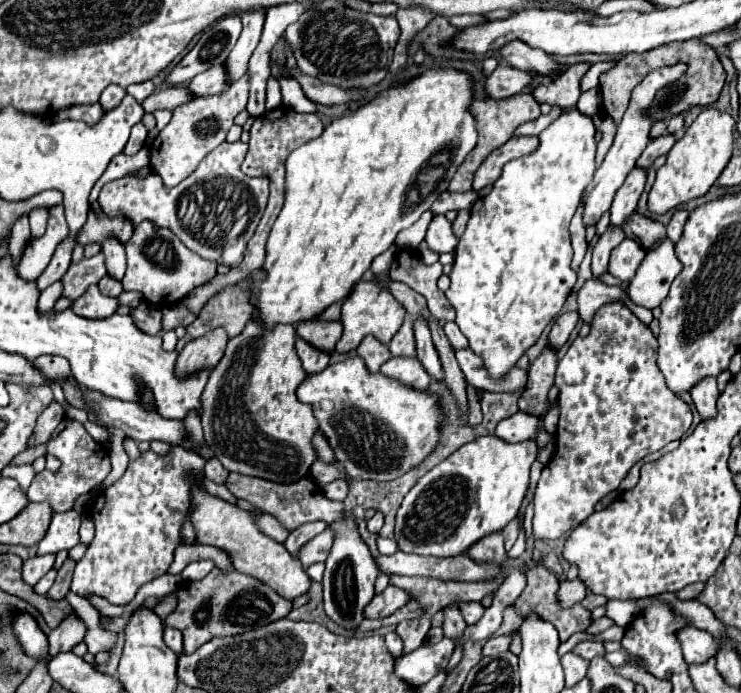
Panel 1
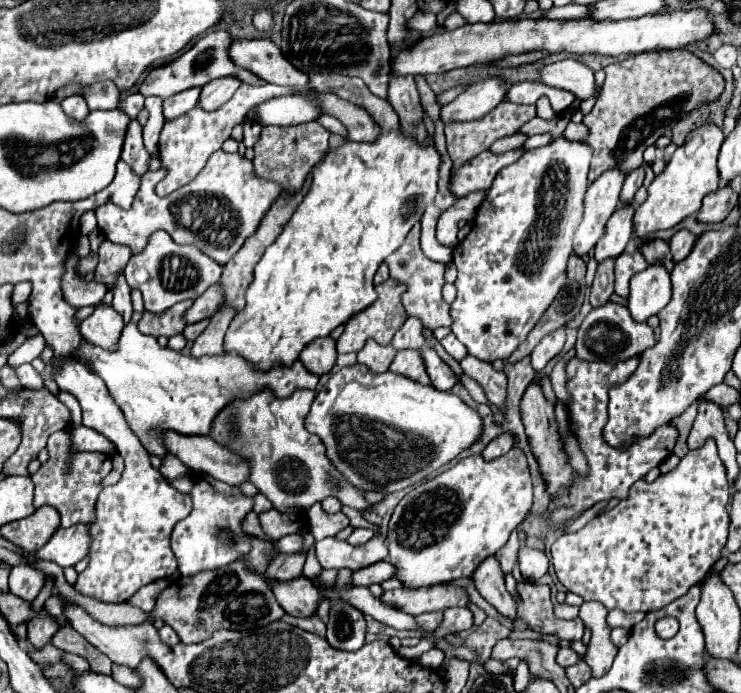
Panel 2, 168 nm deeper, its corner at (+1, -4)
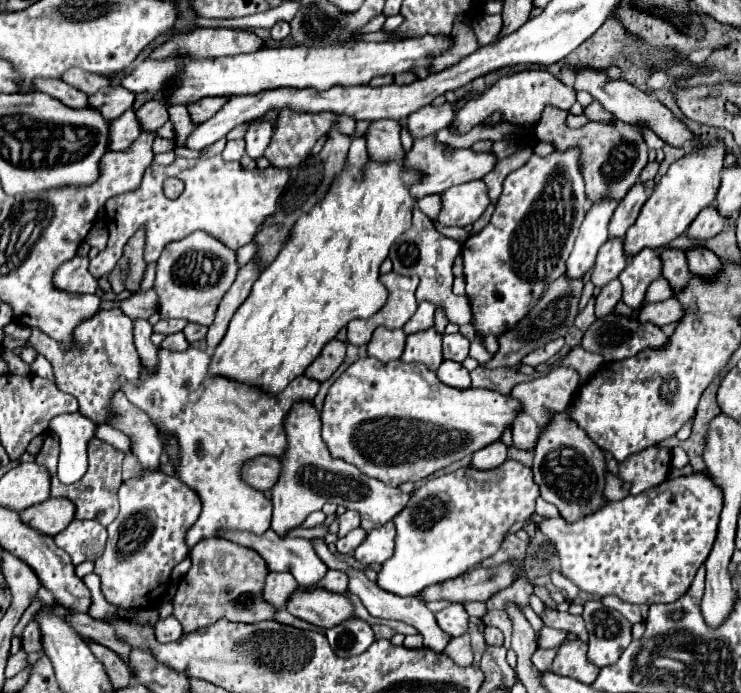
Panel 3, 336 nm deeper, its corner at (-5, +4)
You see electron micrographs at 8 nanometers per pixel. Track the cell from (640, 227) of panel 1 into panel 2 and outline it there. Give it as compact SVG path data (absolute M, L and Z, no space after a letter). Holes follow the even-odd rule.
M652 240L652 242L644 244L640 250L642 250L644 258L648 260L648 264L662 264L662 266L666 266L668 272L672 272L674 260L672 260L668 242L664 242L664 240Z

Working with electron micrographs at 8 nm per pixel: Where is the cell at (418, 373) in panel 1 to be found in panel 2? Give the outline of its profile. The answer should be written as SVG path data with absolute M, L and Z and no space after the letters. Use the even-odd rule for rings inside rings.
M400 350L390 364L390 372L408 376L420 384L430 384L422 354L418 350Z

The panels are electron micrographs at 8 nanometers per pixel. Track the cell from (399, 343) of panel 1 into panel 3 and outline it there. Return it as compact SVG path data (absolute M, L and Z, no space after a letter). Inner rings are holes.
M420 302L414 316L404 324L406 334L416 334L420 330L428 330L434 326L434 306L430 302Z

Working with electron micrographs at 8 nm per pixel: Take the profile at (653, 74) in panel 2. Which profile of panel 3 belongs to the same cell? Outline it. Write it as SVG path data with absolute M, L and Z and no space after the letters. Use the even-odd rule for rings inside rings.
M548 104L548 108L544 108L542 112L540 122L534 128L536 138L554 142L558 150L580 146L582 148L580 162L582 162L582 172L586 180L588 200L594 202L600 196L612 196L614 200L620 200L630 190L630 186L638 180L640 172L648 164L648 146L642 136L644 128L640 128L640 124L624 124L622 120L616 120L616 116L612 116L610 120L604 120L604 122L590 120L582 128L570 130L564 126L564 120L566 120L566 114L562 116L560 108L552 108Z

